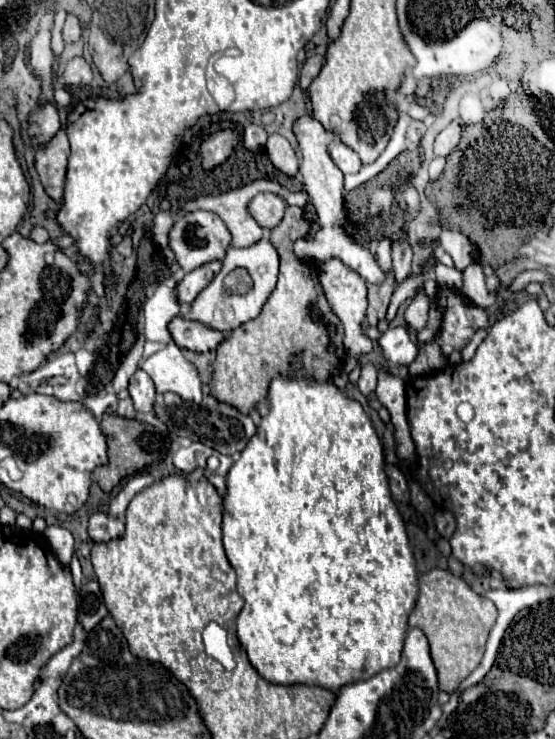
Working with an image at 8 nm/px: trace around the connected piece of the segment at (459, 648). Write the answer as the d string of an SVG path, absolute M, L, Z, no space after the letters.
M433 569L425 575L419 577L419 603L415 605L411 617L409 617L409 625L411 627L419 627L427 639L429 639L429 649L431 649L431 659L433 659L433 665L435 665L435 671L437 671L437 683L439 683L439 691L445 691L445 693L453 693L459 685L459 681L463 677L467 677L481 661L483 657L483 649L485 649L485 643L487 643L487 635L495 623L495 617L497 617L497 609L491 601L487 601L485 597L473 593L473 589L459 577L451 575L449 571L443 571L443 569Z

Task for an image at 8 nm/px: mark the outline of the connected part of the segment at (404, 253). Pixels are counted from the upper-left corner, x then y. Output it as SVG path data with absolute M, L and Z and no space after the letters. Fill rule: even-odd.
M401 237L401 239L393 241L391 253L393 253L393 273L395 273L397 281L403 281L409 275L409 271L411 271L413 249L409 245L409 239Z

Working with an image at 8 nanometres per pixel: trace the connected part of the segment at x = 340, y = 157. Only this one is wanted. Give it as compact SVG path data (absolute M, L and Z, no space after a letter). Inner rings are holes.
M335 141L331 145L331 157L333 157L333 161L337 163L337 167L343 173L357 173L361 169L359 155L351 147L347 147L345 143L341 143L341 141Z

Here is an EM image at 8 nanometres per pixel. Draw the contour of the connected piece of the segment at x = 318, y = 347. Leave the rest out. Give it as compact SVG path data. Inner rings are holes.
M287 207L281 223L271 229L271 243L279 253L279 281L261 313L233 329L217 347L213 361L211 393L217 401L227 403L241 413L249 413L267 397L269 381L279 373L307 373L309 377L331 377L343 363L343 323L329 307L317 269L301 263L293 253L293 243L309 233L303 209Z

